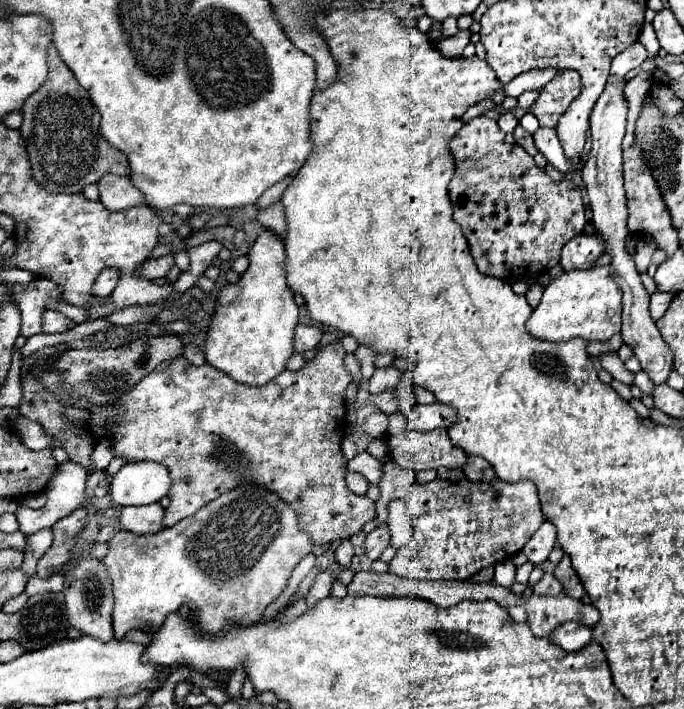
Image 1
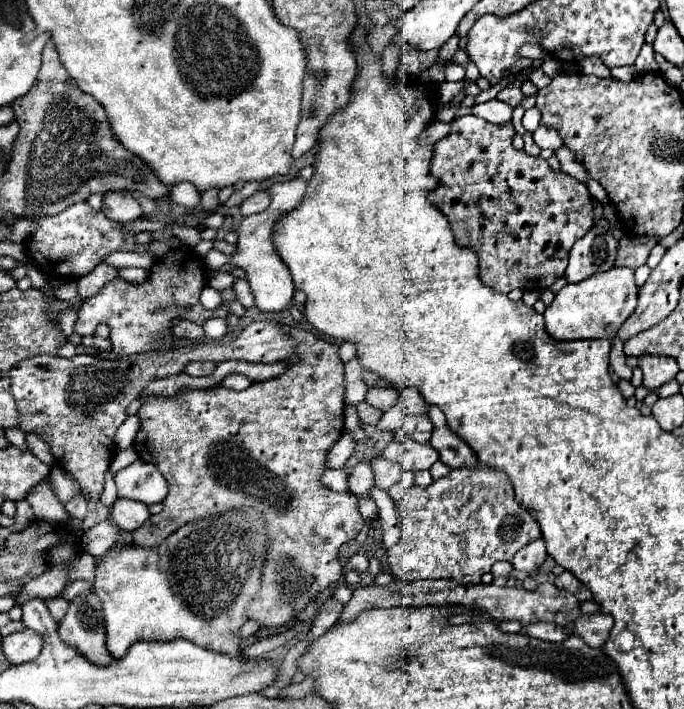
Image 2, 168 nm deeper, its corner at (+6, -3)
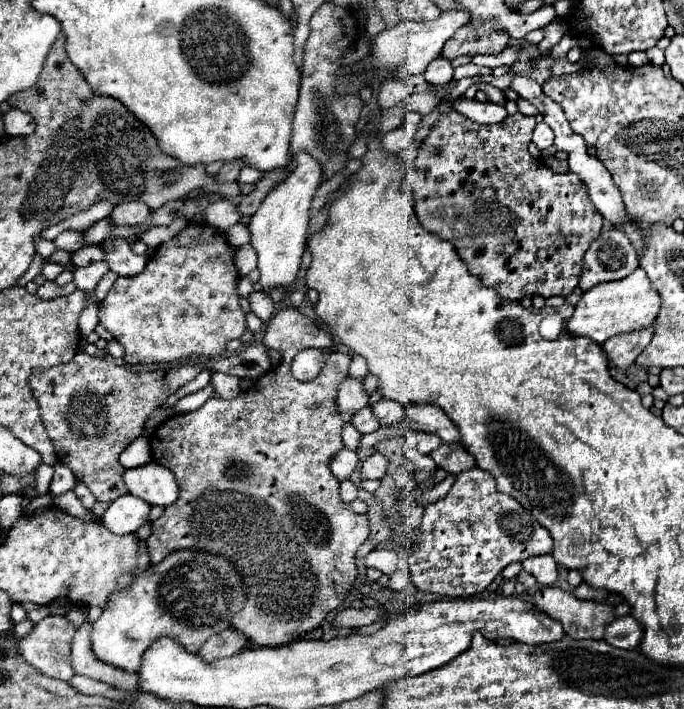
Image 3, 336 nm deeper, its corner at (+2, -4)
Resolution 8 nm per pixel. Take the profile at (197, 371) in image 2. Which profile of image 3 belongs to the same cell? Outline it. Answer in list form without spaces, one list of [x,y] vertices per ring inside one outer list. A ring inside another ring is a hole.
[[[214,371],[212,373],[212,385],[216,389],[216,393],[222,397],[222,399],[234,399],[240,395],[240,379],[234,377],[234,375],[226,375],[226,373],[218,373]]]

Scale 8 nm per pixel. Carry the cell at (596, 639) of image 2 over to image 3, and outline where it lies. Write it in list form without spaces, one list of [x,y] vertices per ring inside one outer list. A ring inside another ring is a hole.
[[[628,615],[618,617],[606,627],[604,641],[620,649],[638,649],[638,645],[642,643],[642,635],[644,635],[642,625],[632,615]]]

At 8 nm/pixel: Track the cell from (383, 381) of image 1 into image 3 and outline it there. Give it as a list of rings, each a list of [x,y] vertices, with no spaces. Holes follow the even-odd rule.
[[[380,399],[378,403],[372,405],[372,411],[374,411],[374,415],[382,427],[398,425],[404,417],[404,407],[400,403],[390,401],[390,399]]]

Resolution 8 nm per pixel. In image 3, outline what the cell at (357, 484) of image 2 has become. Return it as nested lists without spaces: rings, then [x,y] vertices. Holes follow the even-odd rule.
[[[376,451],[362,463],[362,479],[382,479],[388,469],[388,459]]]

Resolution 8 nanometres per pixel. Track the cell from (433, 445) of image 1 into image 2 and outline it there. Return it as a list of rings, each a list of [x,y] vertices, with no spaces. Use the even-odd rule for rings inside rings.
[[[392,438],[386,444],[382,458],[398,462],[402,466],[402,470],[416,472],[416,470],[428,470],[438,460],[438,452],[428,442],[418,444],[410,438],[406,438],[406,440]]]

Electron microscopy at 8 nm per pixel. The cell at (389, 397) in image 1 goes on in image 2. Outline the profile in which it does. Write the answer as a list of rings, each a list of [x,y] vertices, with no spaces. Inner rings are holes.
[[[358,402],[356,410],[360,416],[360,422],[366,422],[366,424],[378,424],[378,420],[382,418],[382,412],[372,408],[368,402]]]

